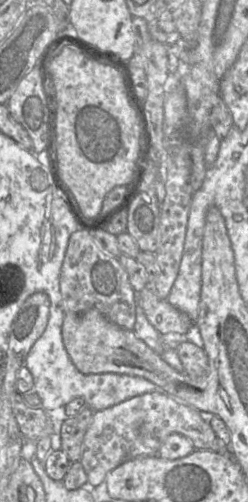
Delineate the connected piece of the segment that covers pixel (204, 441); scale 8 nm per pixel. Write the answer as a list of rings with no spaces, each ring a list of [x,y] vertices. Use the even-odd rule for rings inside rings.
[[[162,390],[135,396],[107,409],[95,411],[84,437],[79,460],[87,474],[86,485],[101,484],[109,472],[124,462],[143,456],[157,456],[165,438],[173,433],[190,439],[196,450],[228,453],[228,446],[217,437],[200,411]]]

